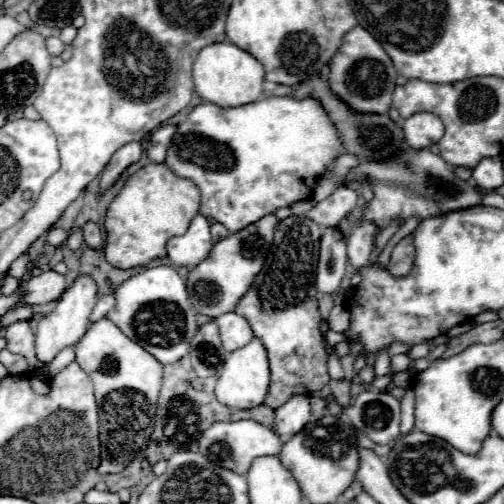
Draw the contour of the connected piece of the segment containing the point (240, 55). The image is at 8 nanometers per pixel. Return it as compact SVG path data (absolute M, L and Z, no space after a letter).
M212 43L204 47L194 61L194 85L202 101L216 103L218 107L240 107L244 103L254 103L264 97L264 67L250 53L242 51L234 43Z

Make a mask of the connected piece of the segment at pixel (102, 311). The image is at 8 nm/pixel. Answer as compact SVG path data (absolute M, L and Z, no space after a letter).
M114 293L100 295L100 297L98 297L98 303L96 303L96 307L94 307L92 315L90 315L90 319L92 319L92 321L98 321L98 319L106 317L108 311L110 311L114 305L116 305L116 297L114 297Z

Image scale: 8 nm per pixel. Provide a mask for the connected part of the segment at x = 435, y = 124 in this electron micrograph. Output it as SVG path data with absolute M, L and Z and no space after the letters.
M416 113L404 121L406 143L420 151L438 143L444 135L444 123L432 113Z

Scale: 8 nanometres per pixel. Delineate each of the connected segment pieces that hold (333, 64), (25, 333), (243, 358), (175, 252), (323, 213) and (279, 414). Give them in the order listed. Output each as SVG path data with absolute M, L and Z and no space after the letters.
M360 25L342 37L342 45L330 61L330 87L350 107L362 113L388 113L396 87L396 69L382 45Z
M18 321L6 329L6 343L8 343L6 349L10 353L18 353L26 357L32 375L42 375L44 365L34 355L34 335L26 321Z
M252 339L246 347L232 351L224 361L222 373L216 381L216 399L230 409L252 409L264 403L264 397L268 393L268 383L270 383L270 369L268 369L266 349L260 343L260 339Z
M196 215L188 227L188 231L180 237L172 237L168 241L168 259L176 267L192 269L202 259L208 257L212 249L210 239L210 221L204 215Z
M338 187L328 199L318 201L306 217L318 223L320 227L336 227L340 219L344 219L356 205L358 195L350 187Z
M294 395L276 409L276 433L282 441L288 441L292 435L300 433L310 423L310 397L308 395Z

